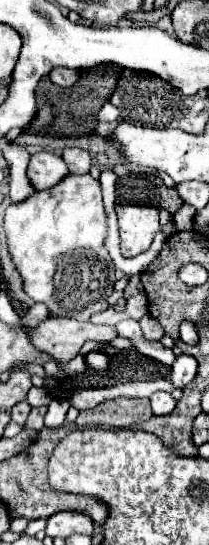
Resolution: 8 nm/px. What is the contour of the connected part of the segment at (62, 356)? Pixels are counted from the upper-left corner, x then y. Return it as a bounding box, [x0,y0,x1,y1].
[25,318,117,362]

